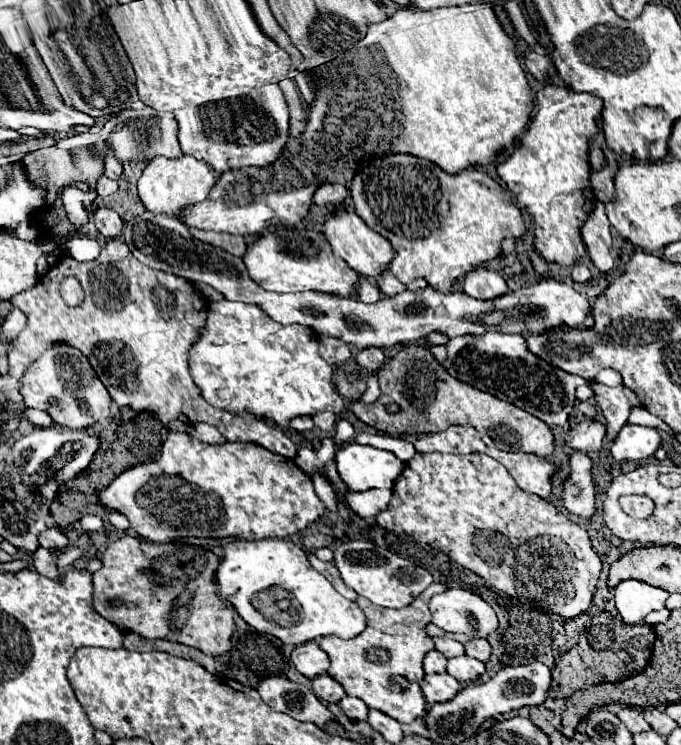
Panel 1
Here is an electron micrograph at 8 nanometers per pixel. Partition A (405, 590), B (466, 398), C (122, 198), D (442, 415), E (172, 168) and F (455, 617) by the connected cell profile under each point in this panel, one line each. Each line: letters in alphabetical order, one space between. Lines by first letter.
A
B D
C
E
F

